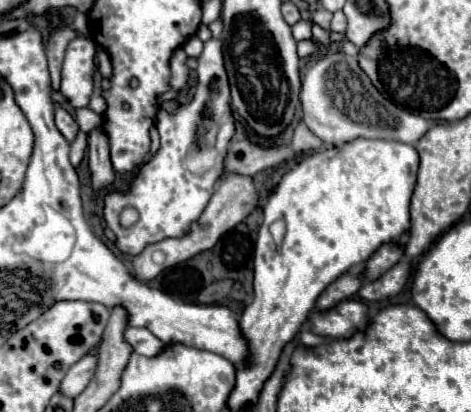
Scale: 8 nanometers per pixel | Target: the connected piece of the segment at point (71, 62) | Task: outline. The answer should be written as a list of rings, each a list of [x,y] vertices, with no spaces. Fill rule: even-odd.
[[[76,37],[68,43],[64,67],[62,67],[62,95],[70,101],[72,107],[84,107],[90,101],[94,75],[98,67],[94,63],[92,41],[84,37]]]

